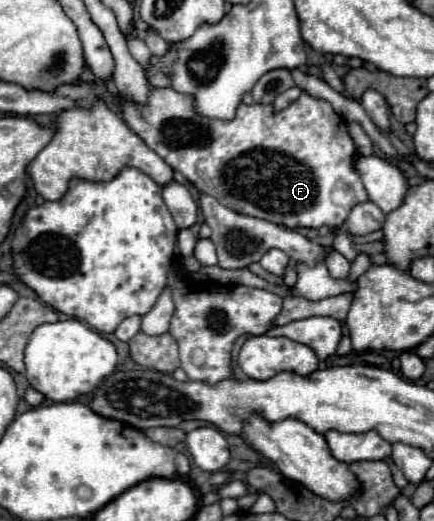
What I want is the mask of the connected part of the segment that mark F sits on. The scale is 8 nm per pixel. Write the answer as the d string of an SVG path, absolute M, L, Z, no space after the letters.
M153 88L145 106L133 102L123 104L123 120L153 152L157 152L173 170L179 170L197 190L245 216L263 218L287 228L337 228L349 214L349 206L339 206L337 202L353 202L355 206L369 200L353 166L357 146L347 132L345 120L329 102L313 98L307 92L279 112L275 112L271 104L239 104L235 118L221 122L197 114L197 110L193 110L193 96L177 94L173 88Z

